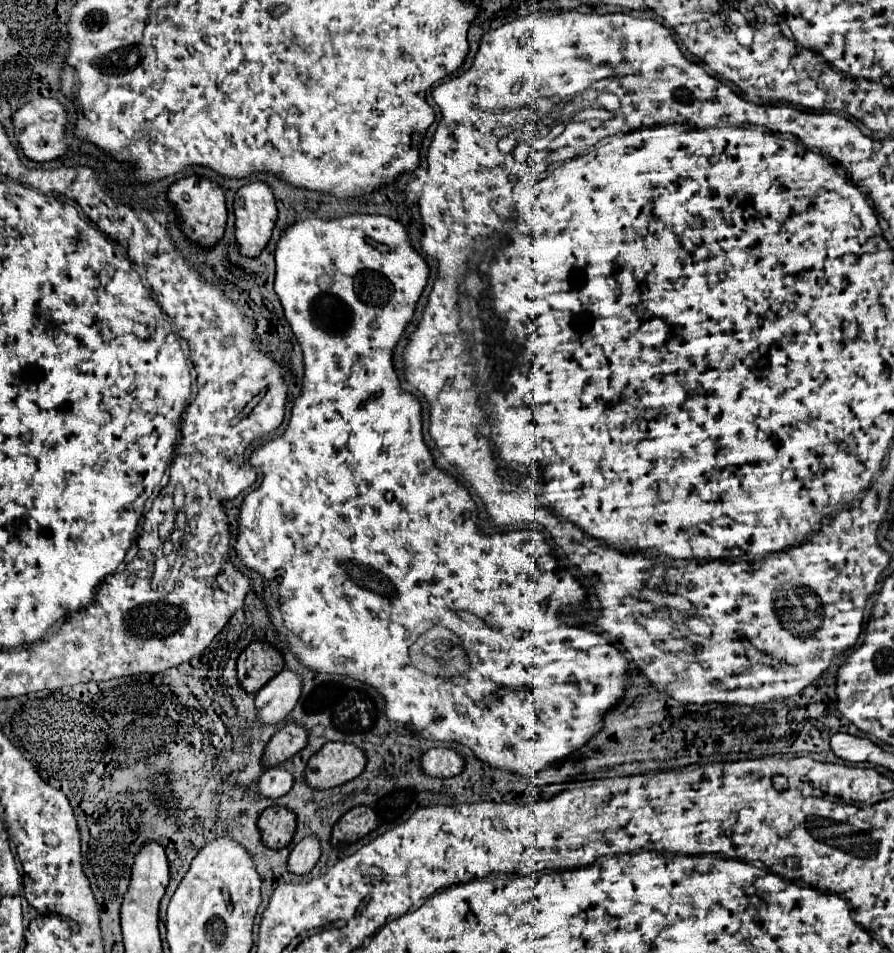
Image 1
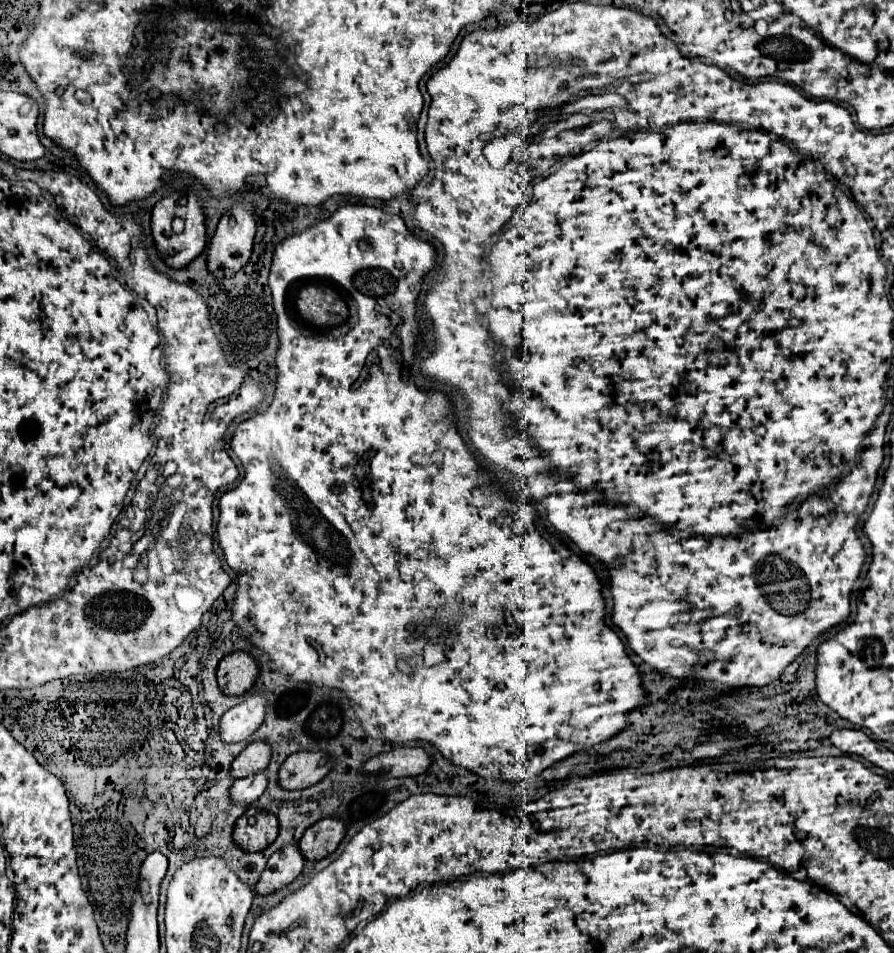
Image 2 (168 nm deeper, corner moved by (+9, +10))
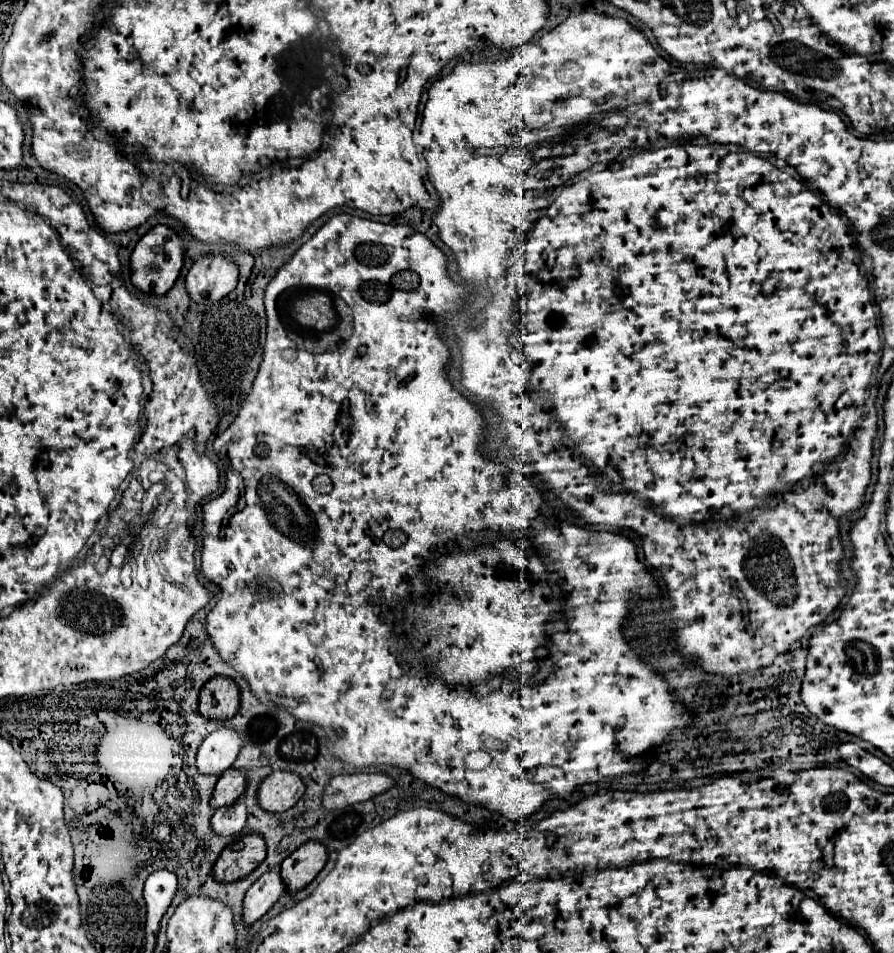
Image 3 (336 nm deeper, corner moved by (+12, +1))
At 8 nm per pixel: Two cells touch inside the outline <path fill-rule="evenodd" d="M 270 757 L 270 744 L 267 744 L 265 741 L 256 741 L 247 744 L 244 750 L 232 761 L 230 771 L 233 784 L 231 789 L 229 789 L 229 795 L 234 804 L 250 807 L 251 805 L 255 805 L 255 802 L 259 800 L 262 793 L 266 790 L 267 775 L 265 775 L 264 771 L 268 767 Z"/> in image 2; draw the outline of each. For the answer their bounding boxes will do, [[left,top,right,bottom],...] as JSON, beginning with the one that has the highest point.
[[231,741,271,779],[229,772,267,807]]

